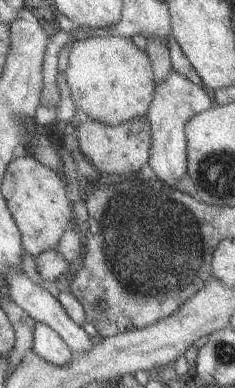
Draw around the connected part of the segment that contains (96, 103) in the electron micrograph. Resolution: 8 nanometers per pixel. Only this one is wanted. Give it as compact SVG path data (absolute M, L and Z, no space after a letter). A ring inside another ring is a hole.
M90 36L77 40L69 50L69 64L64 74L71 89L71 98L77 112L83 110L87 119L116 126L139 116L146 116L155 93L155 74L147 52L137 48L127 36Z

